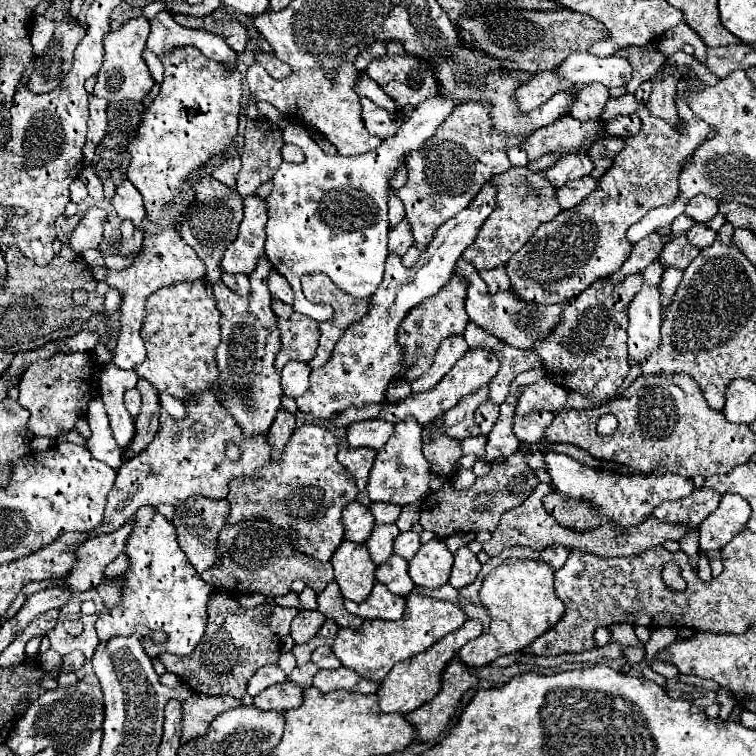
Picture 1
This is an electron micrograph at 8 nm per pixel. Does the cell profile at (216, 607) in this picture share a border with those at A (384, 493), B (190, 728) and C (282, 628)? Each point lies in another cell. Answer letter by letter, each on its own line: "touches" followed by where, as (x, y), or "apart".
A: apart
B: touches (215, 695)
C: touches (267, 623)

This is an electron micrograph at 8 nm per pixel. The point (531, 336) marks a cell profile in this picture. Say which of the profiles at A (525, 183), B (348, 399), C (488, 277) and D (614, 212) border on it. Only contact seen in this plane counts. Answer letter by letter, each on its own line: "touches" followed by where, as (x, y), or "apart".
A: touches (470, 263)
B: touches (456, 262)
C: touches (487, 287)
D: touches (533, 301)

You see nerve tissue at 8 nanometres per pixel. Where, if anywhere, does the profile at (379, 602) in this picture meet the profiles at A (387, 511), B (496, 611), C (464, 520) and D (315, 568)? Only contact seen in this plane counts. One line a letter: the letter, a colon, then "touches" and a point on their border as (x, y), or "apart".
A: apart
B: apart
C: apart
D: apart

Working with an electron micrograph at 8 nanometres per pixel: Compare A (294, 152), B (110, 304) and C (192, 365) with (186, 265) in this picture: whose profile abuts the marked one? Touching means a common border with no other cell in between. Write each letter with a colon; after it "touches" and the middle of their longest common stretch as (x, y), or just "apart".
A: apart
B: touches (119, 296)
C: touches (146, 313)

